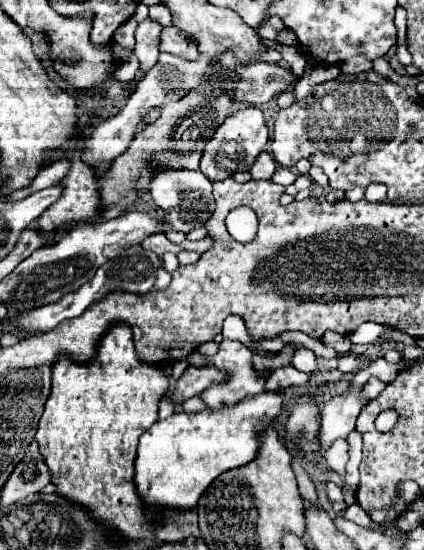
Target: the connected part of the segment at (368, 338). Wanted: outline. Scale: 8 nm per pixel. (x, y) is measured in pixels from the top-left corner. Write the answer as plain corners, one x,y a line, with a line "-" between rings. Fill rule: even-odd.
365,323
365,325
360,325
355,332
349,335
349,338
354,344
370,344
377,341
383,334
383,331
389,331
389,327

